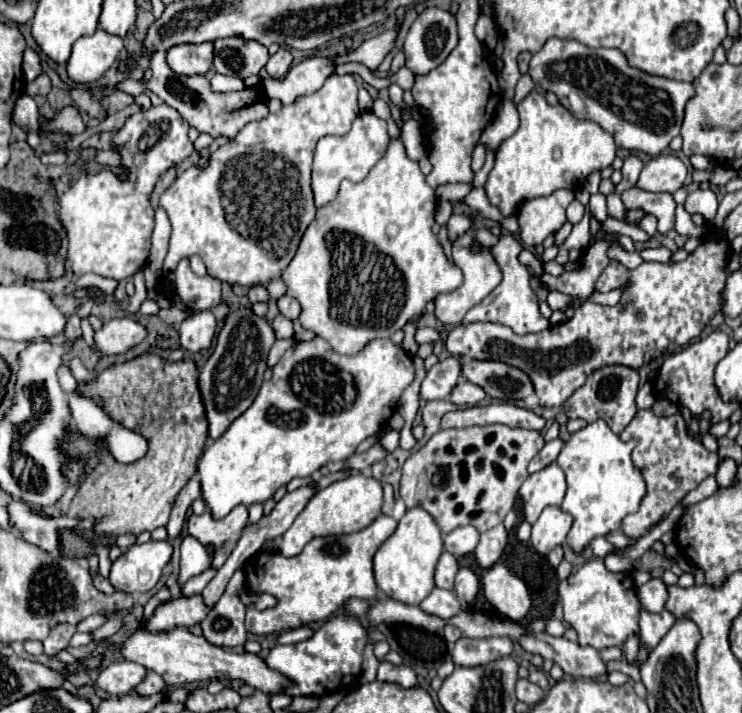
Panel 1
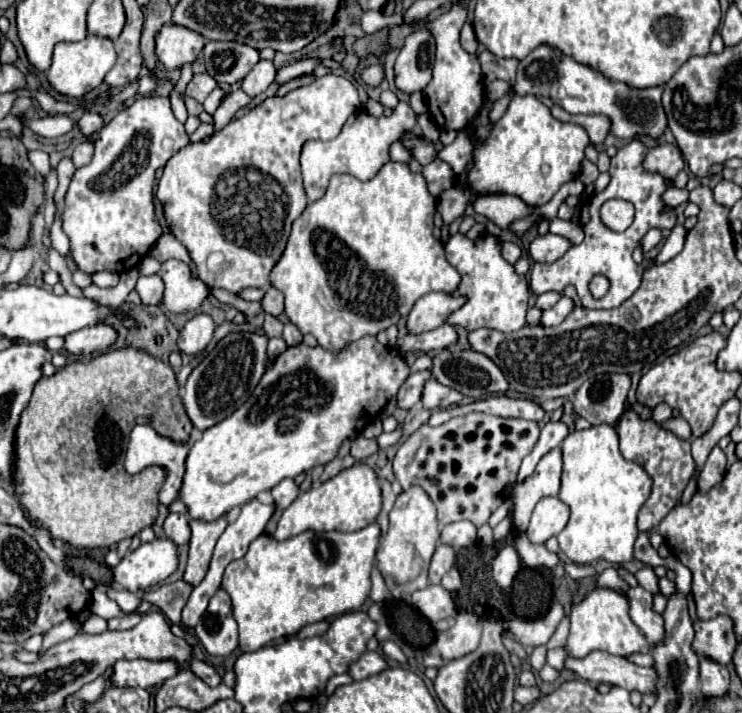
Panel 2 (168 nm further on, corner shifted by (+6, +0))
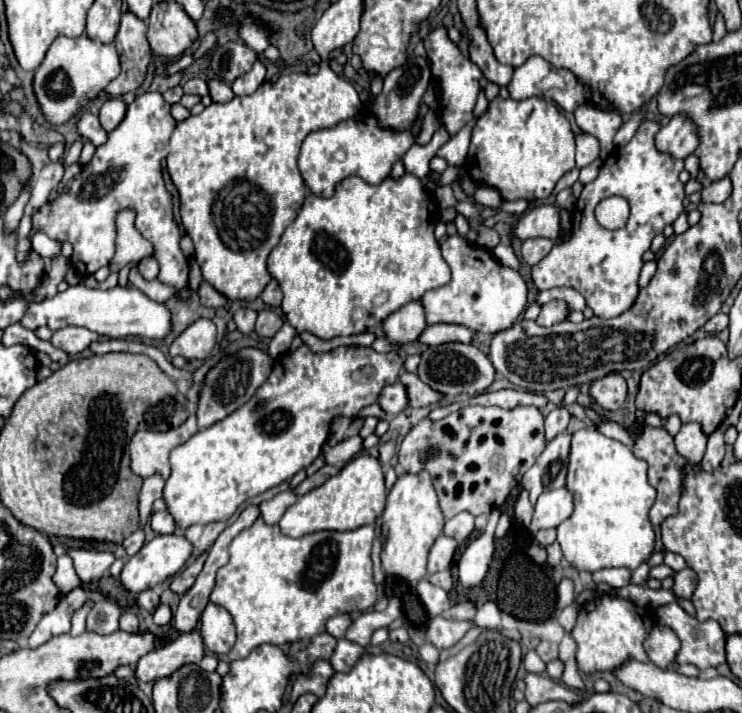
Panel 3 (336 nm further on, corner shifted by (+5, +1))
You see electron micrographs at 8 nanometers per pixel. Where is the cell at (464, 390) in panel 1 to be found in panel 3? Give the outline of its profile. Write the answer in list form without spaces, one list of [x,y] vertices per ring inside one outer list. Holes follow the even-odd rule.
[[[401,373],[401,383],[405,383],[407,395],[409,395],[409,407],[425,407],[431,403],[437,403],[441,399],[441,395],[437,391],[433,391],[431,387],[427,387],[415,373]]]

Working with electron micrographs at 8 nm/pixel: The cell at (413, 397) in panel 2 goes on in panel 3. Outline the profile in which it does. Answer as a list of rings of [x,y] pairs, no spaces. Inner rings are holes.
[[[401,383],[389,385],[385,387],[385,391],[381,391],[377,403],[387,415],[397,415],[407,407],[407,391]]]

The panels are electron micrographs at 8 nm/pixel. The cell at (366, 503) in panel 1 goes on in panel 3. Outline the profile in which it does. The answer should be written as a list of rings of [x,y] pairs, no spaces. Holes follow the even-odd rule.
[[[359,455],[353,457],[337,475],[329,477],[321,487],[299,497],[297,503],[285,511],[279,527],[289,537],[301,537],[323,529],[351,531],[361,525],[373,525],[385,509],[385,495],[387,489],[379,461],[371,455]]]

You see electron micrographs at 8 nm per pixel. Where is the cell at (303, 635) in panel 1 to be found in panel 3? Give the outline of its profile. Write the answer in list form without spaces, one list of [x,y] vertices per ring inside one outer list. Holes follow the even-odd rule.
[[[335,615],[327,621],[327,633],[333,635],[335,639],[343,639],[345,631],[349,629],[349,625],[353,623],[351,615]]]

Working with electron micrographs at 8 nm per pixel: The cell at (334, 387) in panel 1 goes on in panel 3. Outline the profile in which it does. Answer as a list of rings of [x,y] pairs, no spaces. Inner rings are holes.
[[[307,345],[279,357],[269,379],[257,393],[223,421],[199,429],[197,435],[171,451],[171,475],[163,489],[163,501],[173,515],[175,525],[187,529],[189,525],[207,525],[213,521],[227,521],[245,499],[251,499],[271,487],[291,479],[297,471],[309,467],[321,453],[329,437],[331,421],[339,415],[355,415],[359,409],[377,401],[381,389],[397,381],[403,359],[397,351],[377,353],[371,347],[337,347],[329,353],[313,353]]]

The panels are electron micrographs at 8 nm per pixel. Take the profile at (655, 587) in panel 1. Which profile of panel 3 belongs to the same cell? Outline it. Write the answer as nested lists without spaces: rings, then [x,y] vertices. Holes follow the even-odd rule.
[[[657,625],[645,641],[645,651],[657,667],[669,669],[679,651],[679,639],[673,631],[669,631],[669,627]]]

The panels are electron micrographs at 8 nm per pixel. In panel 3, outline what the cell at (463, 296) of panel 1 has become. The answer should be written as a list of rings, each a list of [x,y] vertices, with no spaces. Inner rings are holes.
[[[419,301],[403,305],[383,321],[383,333],[393,345],[407,345],[417,341],[425,327],[425,311]]]

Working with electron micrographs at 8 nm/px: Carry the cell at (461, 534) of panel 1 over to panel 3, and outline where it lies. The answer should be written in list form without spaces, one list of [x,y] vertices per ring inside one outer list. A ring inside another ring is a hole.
[[[463,511],[463,513],[459,513],[459,515],[455,515],[453,519],[449,519],[447,523],[445,523],[445,535],[449,535],[449,537],[453,537],[453,539],[457,539],[459,543],[465,543],[467,539],[469,539],[469,535],[473,533],[473,529],[475,529],[475,517],[473,515],[469,515],[467,511]]]

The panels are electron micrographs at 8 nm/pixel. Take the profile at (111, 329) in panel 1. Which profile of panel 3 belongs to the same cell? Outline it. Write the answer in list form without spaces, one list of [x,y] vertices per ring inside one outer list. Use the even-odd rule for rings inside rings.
[[[65,327],[61,331],[53,331],[53,337],[51,337],[51,343],[63,351],[67,351],[69,355],[75,355],[75,353],[81,353],[89,347],[89,343],[97,341],[99,335],[85,329],[85,327]]]

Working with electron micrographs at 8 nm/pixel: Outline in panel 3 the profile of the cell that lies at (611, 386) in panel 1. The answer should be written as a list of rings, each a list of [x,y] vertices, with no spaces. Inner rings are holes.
[[[609,373],[603,379],[597,379],[591,385],[591,397],[593,401],[605,409],[605,411],[615,411],[623,405],[627,397],[627,383],[619,373]]]

